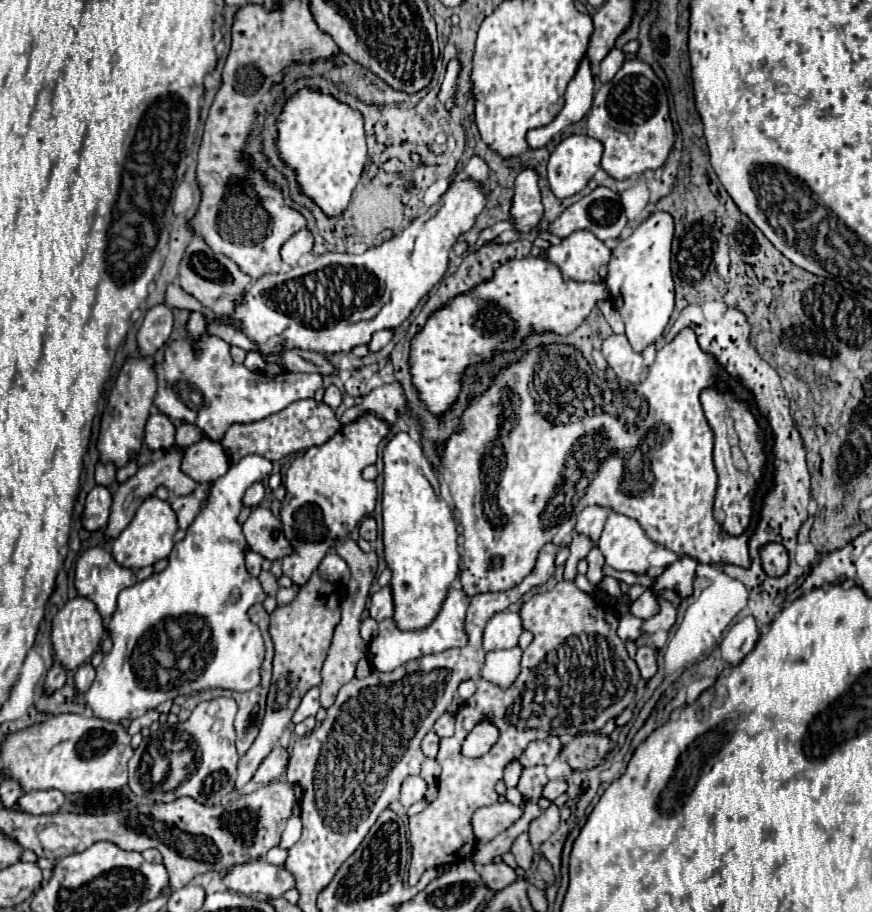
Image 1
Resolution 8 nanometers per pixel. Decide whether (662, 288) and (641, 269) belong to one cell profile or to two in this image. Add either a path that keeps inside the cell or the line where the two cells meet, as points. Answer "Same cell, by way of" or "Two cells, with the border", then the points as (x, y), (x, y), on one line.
Same cell, by way of (653, 276)

